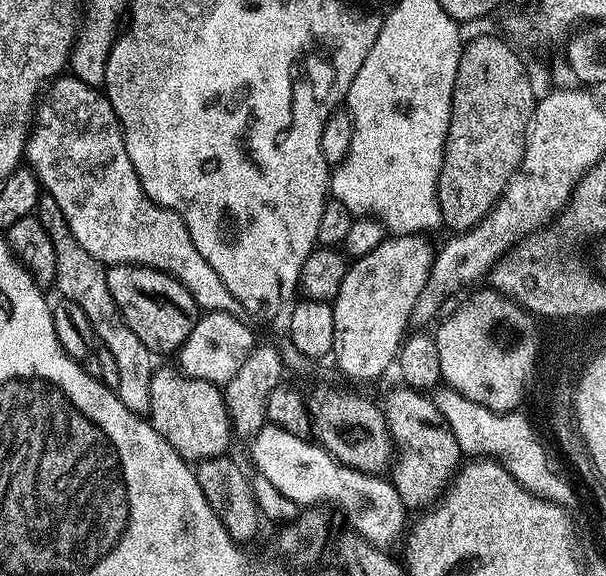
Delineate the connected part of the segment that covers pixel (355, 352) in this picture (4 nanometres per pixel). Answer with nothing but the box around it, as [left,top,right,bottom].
[331,234,434,380]

